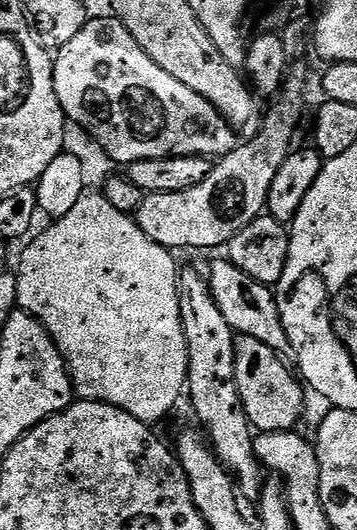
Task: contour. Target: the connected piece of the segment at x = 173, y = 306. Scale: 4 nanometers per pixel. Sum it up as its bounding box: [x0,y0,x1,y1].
[16,194,188,426]

